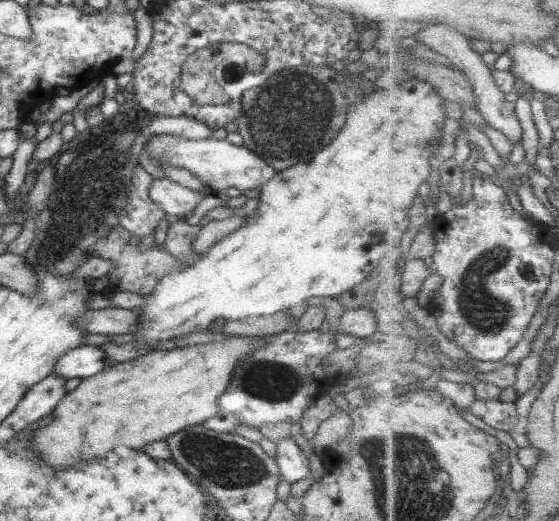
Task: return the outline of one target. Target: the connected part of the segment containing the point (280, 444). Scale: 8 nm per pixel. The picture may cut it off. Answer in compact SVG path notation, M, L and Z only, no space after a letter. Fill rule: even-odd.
M290 436L280 438L276 442L273 460L281 472L281 480L287 481L290 485L308 478L310 474L307 456Z

